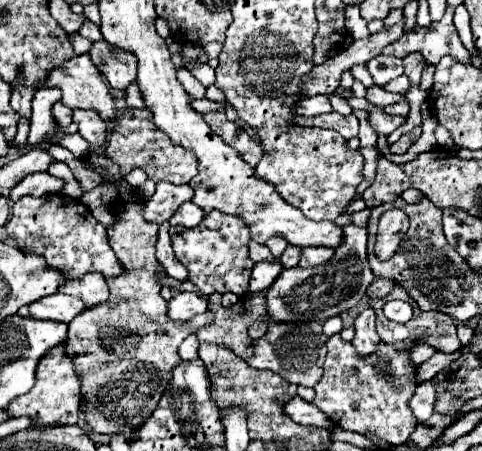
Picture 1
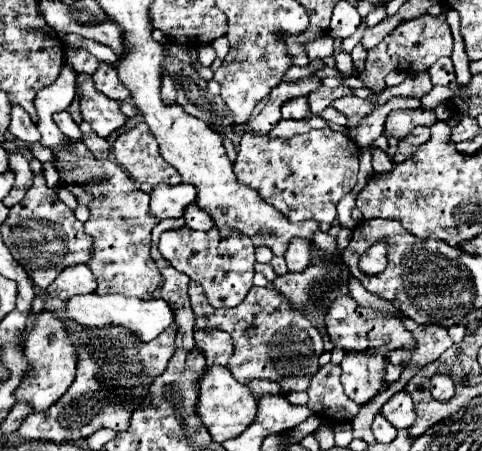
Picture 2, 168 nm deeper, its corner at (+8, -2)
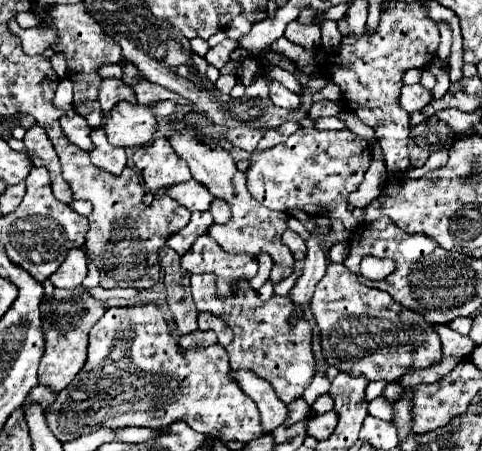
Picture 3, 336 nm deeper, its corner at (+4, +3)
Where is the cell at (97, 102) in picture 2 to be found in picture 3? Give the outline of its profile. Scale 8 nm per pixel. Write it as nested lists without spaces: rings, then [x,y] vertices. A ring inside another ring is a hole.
[[[126,101],[112,109],[112,115],[104,123],[108,141],[116,147],[140,147],[152,141],[158,127],[156,117],[144,105],[130,105]]]

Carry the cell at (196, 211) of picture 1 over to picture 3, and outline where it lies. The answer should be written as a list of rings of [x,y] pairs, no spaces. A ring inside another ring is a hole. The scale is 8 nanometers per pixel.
[[[214,199],[214,203],[210,205],[210,213],[214,215],[214,223],[228,223],[230,221],[230,207],[224,199]]]

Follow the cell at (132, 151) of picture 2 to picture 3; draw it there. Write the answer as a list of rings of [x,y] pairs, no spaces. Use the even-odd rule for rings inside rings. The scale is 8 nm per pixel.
[[[164,137],[152,141],[148,147],[138,147],[132,155],[132,161],[140,169],[150,193],[192,179],[188,165],[176,155]]]

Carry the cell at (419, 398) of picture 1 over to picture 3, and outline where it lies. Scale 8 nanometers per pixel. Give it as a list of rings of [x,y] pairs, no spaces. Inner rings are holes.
[[[376,397],[370,401],[368,405],[368,413],[372,417],[378,417],[378,419],[384,419],[384,421],[390,421],[392,419],[392,403],[388,403],[384,397]]]

